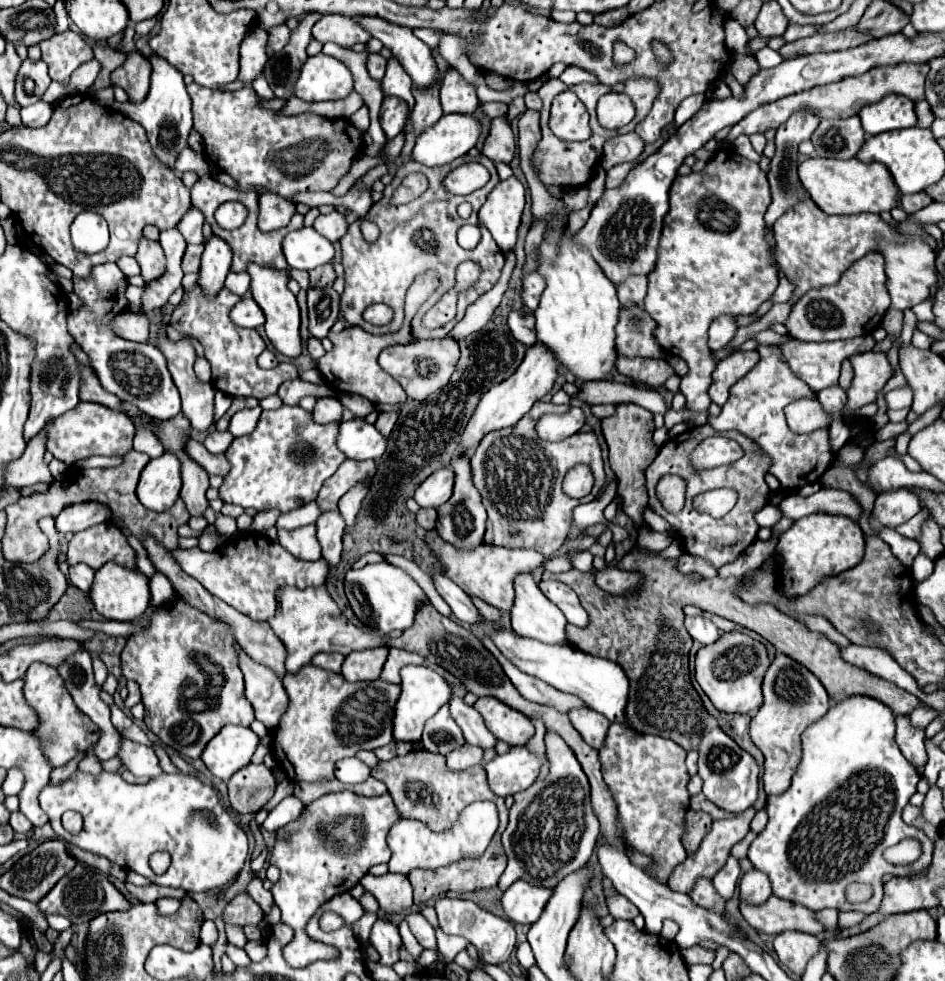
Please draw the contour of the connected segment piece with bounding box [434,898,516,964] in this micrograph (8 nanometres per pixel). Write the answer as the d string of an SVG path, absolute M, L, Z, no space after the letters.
M438 898L436 900L436 912L440 928L446 934L456 934L466 938L476 950L482 962L486 964L502 964L510 958L514 946L516 946L516 930L510 920L504 920L500 916L494 916L492 912L480 908L472 900L460 900L460 898Z

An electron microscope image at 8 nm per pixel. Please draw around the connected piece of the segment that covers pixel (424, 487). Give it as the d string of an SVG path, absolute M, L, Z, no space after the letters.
M452 468L436 470L418 486L414 500L422 508L438 508L450 498L452 486L454 486L454 470Z

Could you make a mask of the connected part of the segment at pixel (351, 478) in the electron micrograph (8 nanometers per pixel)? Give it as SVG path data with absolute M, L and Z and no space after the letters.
M344 460L340 468L324 482L316 502L322 512L326 510L336 510L338 500L358 482L364 482L366 486L372 486L376 474L376 464L374 462L354 462L354 460Z

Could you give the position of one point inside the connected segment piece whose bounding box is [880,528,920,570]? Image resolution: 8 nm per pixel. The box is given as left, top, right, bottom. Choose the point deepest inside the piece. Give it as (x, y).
(904, 549)

